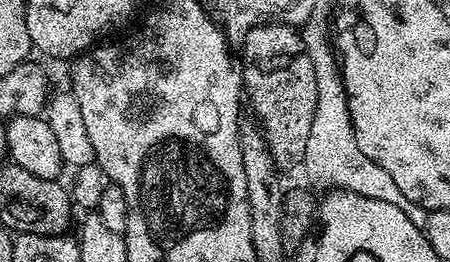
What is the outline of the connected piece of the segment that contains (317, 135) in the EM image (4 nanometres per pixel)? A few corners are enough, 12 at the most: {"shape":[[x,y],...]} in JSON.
{"shape":[[317,69],[302,166],[335,189],[428,211],[357,143],[343,73]]}

